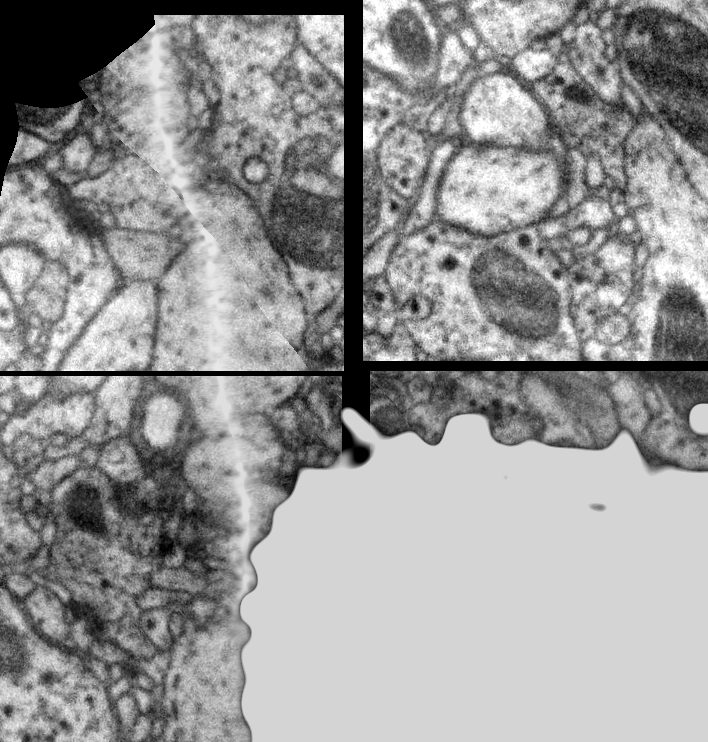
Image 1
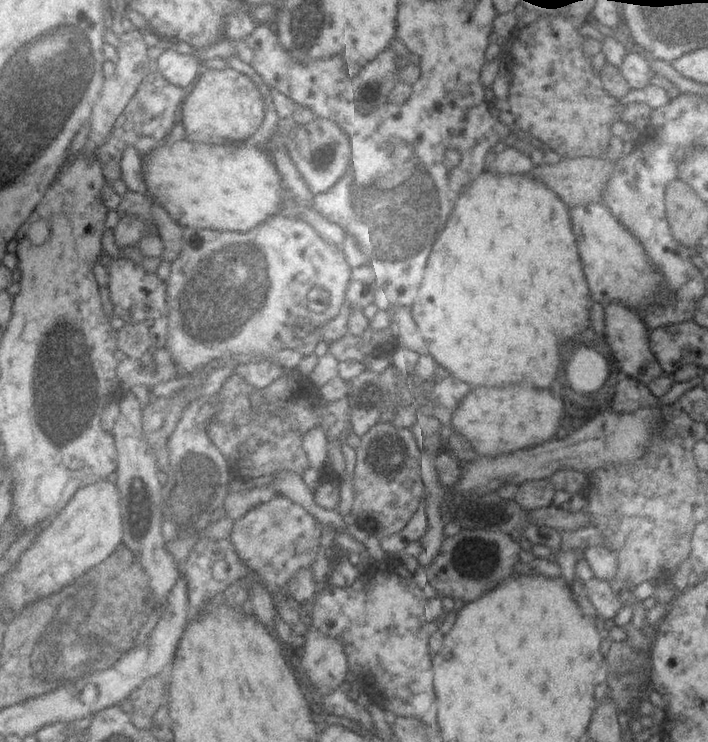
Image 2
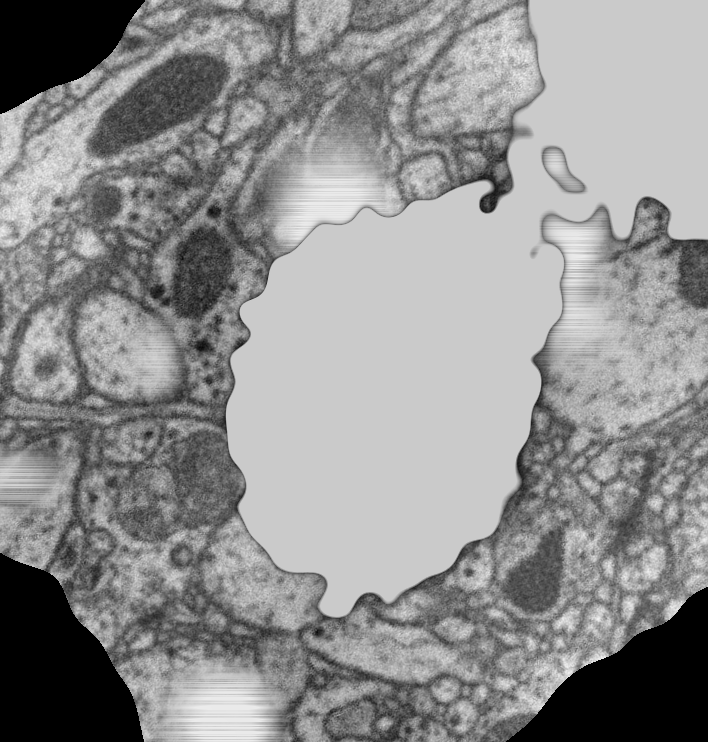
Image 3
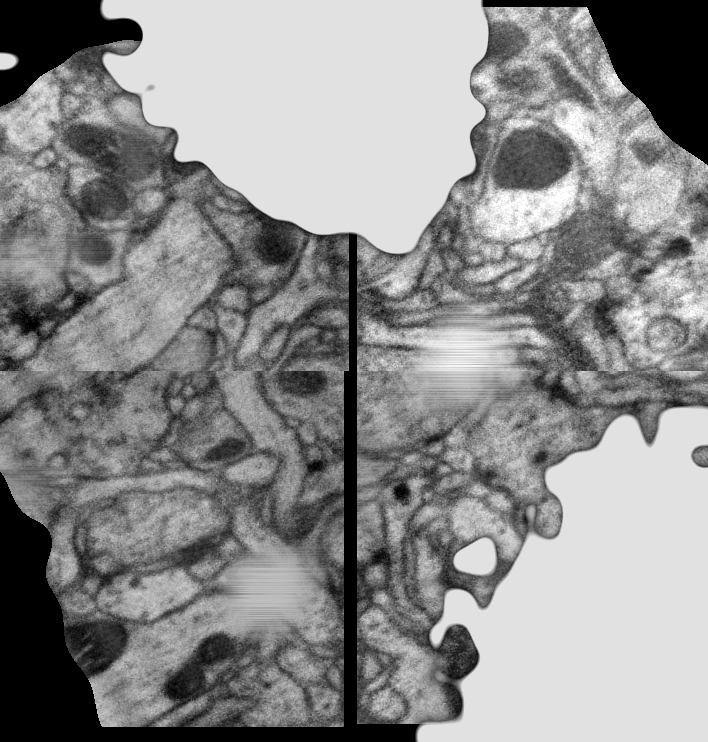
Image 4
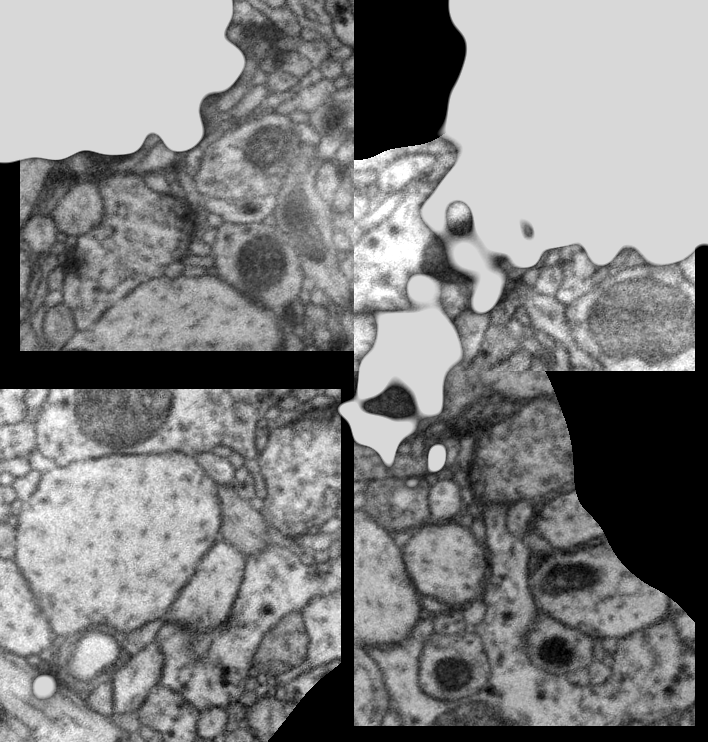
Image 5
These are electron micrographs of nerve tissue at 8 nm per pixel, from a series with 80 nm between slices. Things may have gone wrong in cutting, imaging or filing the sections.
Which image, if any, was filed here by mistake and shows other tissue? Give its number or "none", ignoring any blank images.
4

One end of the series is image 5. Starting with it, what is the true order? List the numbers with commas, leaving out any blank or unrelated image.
5, 2, 1, 3

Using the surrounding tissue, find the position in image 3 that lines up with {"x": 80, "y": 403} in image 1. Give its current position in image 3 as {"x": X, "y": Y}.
{"x": 446, "y": 636}

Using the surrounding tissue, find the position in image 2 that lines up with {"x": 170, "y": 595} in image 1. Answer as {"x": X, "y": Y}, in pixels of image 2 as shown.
{"x": 589, "y": 535}

